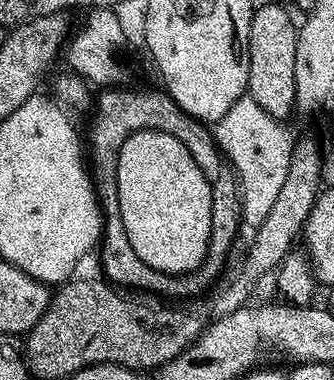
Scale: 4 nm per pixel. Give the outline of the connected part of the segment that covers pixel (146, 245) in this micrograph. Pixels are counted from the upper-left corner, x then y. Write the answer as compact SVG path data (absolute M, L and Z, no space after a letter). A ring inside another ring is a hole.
M153 129L130 135L118 151L118 207L126 239L138 258L154 271L177 275L192 272L204 263L212 226L212 186L190 151L174 135Z

